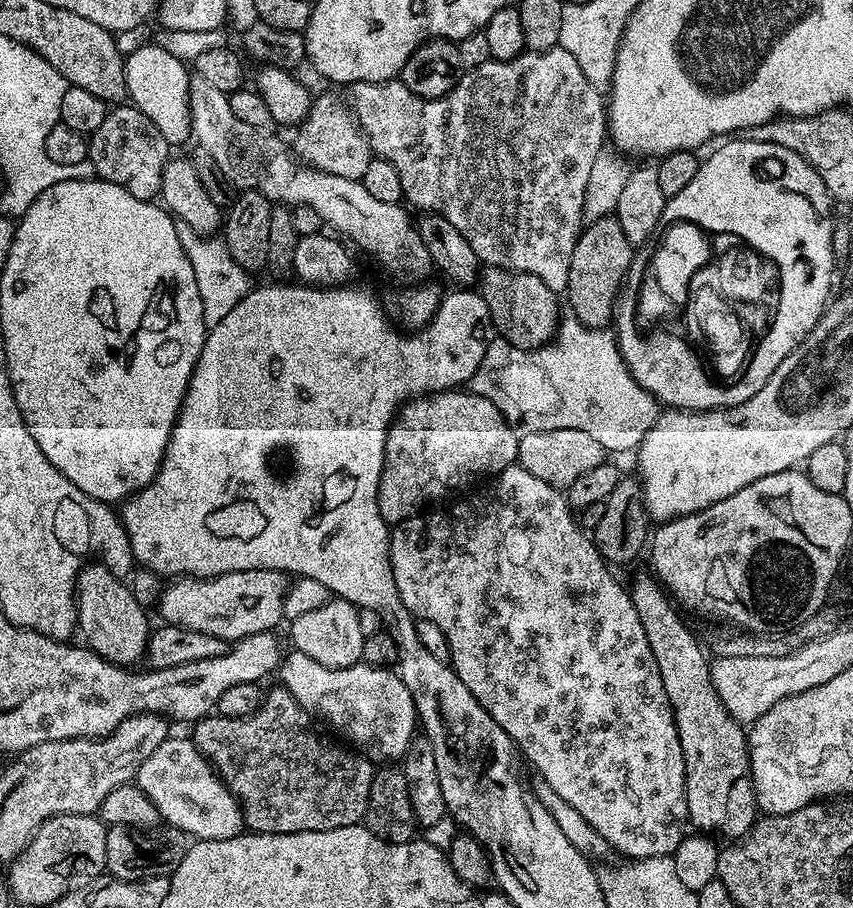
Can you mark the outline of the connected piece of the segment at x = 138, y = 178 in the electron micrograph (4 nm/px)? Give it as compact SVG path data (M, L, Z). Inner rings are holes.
M124 106L108 111L106 122L102 122L102 126L90 134L87 143L92 171L99 179L122 186L122 190L134 194L134 198L155 201L162 186L162 170L170 158L170 145L162 130L158 130L158 126L154 126L146 114L131 106L120 107Z

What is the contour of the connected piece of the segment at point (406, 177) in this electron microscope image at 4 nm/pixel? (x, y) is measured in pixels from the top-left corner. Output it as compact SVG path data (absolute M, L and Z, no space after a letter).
M562 47L551 48L545 52L529 52L525 51L518 58L513 60L488 60L482 66L477 68L467 69L461 75L459 82L457 82L453 88L447 92L442 98L434 98L433 100L427 100L422 98L418 94L414 94L405 86L405 84L398 78L394 80L387 80L386 82L358 82L351 85L347 89L348 96L346 95L346 103L349 108L352 109L352 115L356 117L356 123L364 131L364 135L368 138L368 144L372 148L373 157L390 162L390 166L394 166L394 170L398 170L398 174L402 178L402 190L404 191L404 200L407 201L413 209L421 208L419 211L424 214L435 214L446 218L446 222L450 222L450 226L454 226L454 230L458 230L462 234L462 238L466 238L466 242L470 242L470 250L474 250L474 254L480 260L481 265L490 268L508 268L512 272L525 272L526 274L534 274L538 278L542 278L542 282L546 282L546 286L550 286L550 290L554 290L557 294L567 293L568 279L570 278L570 254L574 254L574 246L576 245L576 239L580 237L582 231L582 225L585 223L583 218L583 198L586 197L586 184L589 181L590 170L593 169L594 158L598 155L598 150L606 144L606 100L602 95L602 92L595 89L591 85L589 79L582 74L582 69L578 64L574 55L568 53L566 49Z

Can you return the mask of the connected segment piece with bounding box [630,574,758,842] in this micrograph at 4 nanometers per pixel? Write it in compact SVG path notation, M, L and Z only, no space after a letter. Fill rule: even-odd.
M647 575L630 584L630 595L634 610L638 610L638 622L646 630L650 654L658 662L658 674L662 674L662 686L666 686L666 698L670 698L678 742L682 742L688 823L697 833L725 836L725 841L735 842L758 819L756 791L748 775L748 738L714 690L705 645L696 641L687 622L676 613L677 605L670 601L655 575Z

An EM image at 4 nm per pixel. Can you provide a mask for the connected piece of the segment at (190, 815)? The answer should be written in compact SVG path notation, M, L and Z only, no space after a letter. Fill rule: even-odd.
M169 738L142 762L134 781L146 798L154 802L157 817L165 825L186 833L196 840L221 840L234 838L245 831L244 816L240 813L240 802L225 786L216 769L196 749L191 739Z

